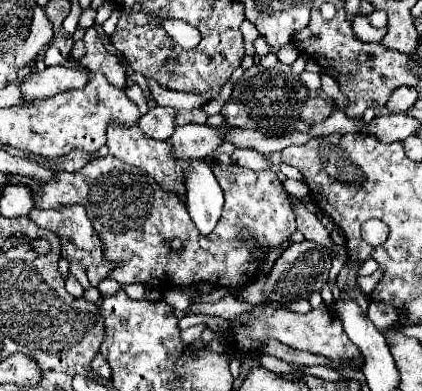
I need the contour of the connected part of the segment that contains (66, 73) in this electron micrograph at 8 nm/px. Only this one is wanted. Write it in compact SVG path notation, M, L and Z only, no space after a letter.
M49 66L43 72L33 72L23 84L21 92L25 100L49 98L59 92L83 88L89 82L87 68L67 68L67 66Z

